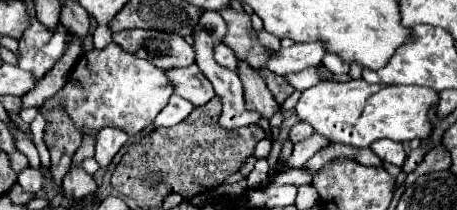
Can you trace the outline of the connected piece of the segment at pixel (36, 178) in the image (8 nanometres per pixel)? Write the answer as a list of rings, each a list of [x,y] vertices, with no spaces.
[[[23,168],[19,174],[17,174],[17,184],[25,190],[25,192],[31,192],[35,194],[41,186],[43,186],[43,174],[39,170],[33,170],[33,168]]]

